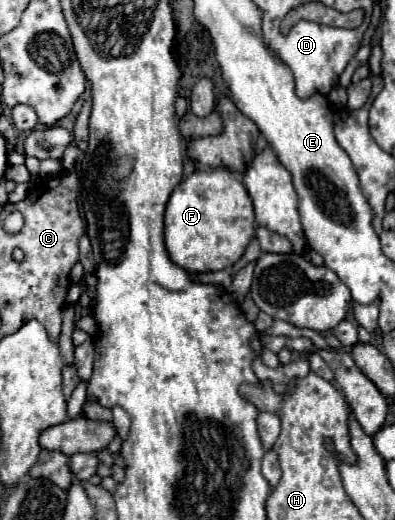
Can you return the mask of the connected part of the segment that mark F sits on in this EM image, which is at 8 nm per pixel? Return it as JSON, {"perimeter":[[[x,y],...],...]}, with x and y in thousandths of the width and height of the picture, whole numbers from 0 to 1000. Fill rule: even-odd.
{"perimeter":[[[580,323],[499,327],[438,365],[418,408],[418,469],[443,508],[478,523],[585,515],[646,454],[641,392],[615,350]]]}

